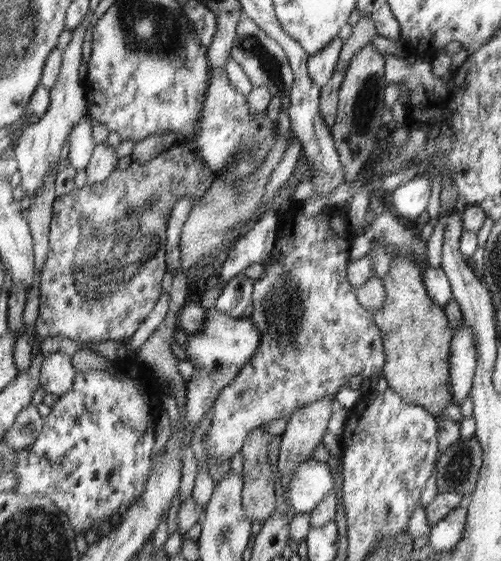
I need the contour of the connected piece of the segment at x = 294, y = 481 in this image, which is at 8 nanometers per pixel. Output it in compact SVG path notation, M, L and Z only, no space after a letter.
M313 455L291 474L286 487L286 499L293 506L295 514L313 513L321 499L333 489L333 475L327 462L321 462Z

